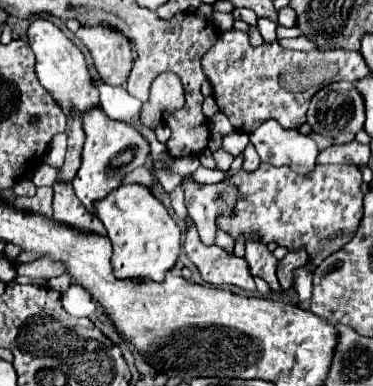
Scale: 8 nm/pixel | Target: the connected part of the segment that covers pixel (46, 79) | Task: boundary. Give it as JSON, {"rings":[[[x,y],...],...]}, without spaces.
{"rings":[[[34,19],[34,23],[28,27],[28,43],[36,55],[36,75],[42,87],[54,97],[66,115],[78,111],[80,117],[84,117],[100,105],[98,89],[92,83],[84,55],[54,23],[46,19]]]}

